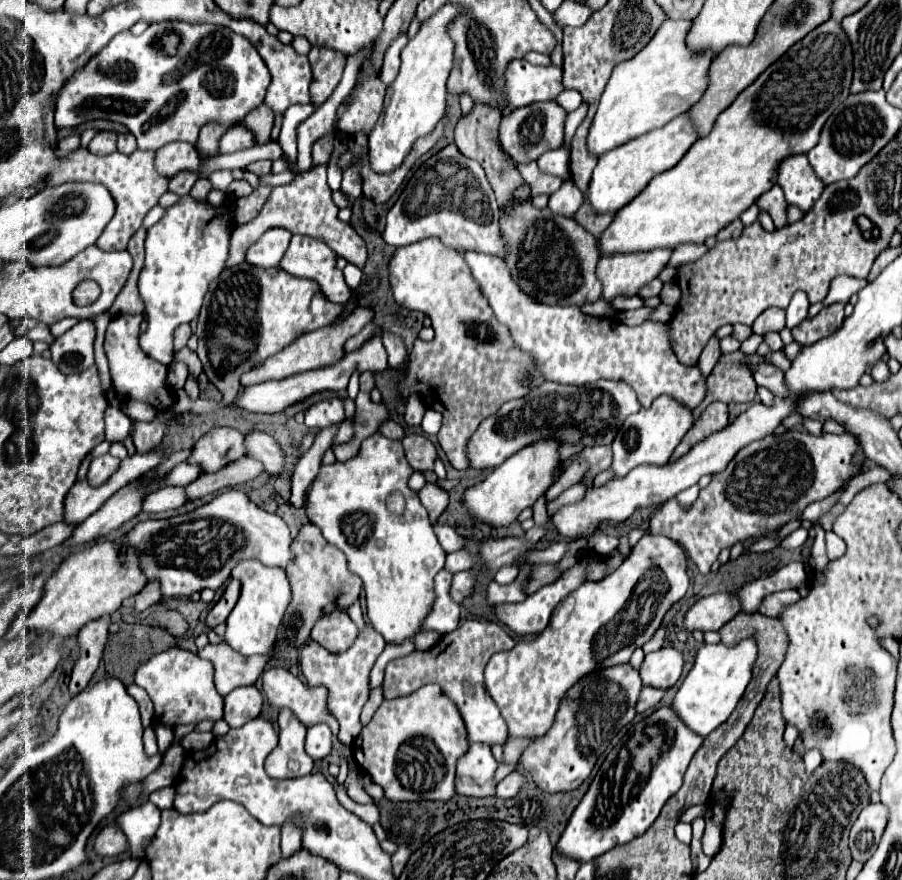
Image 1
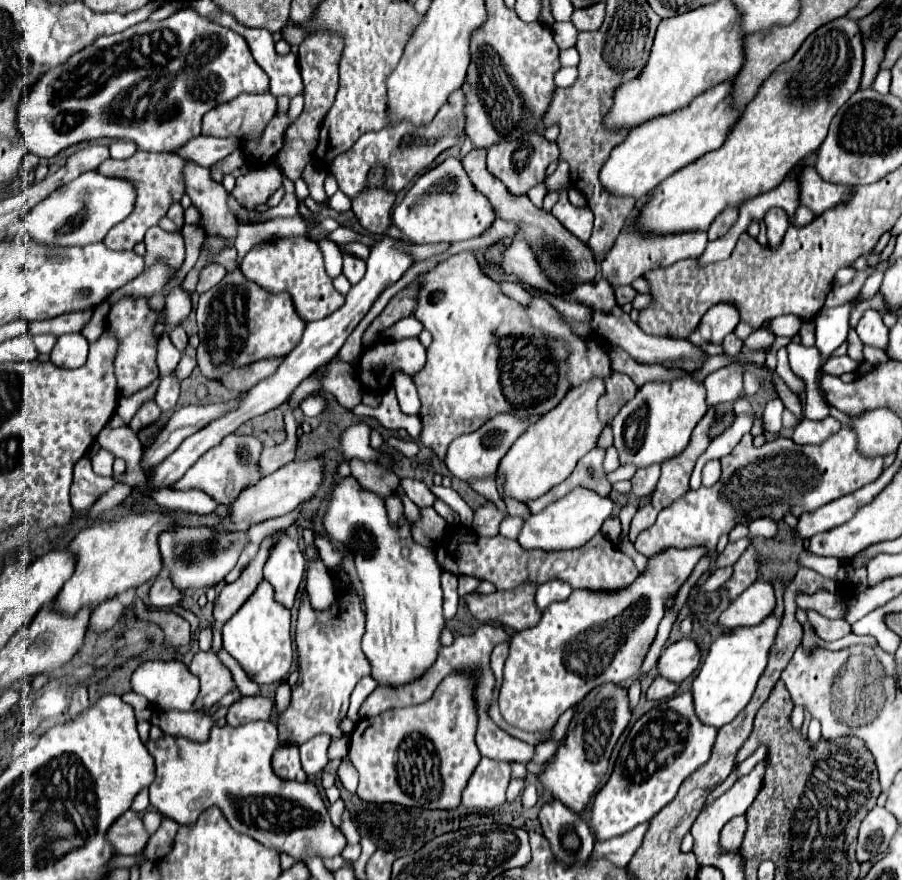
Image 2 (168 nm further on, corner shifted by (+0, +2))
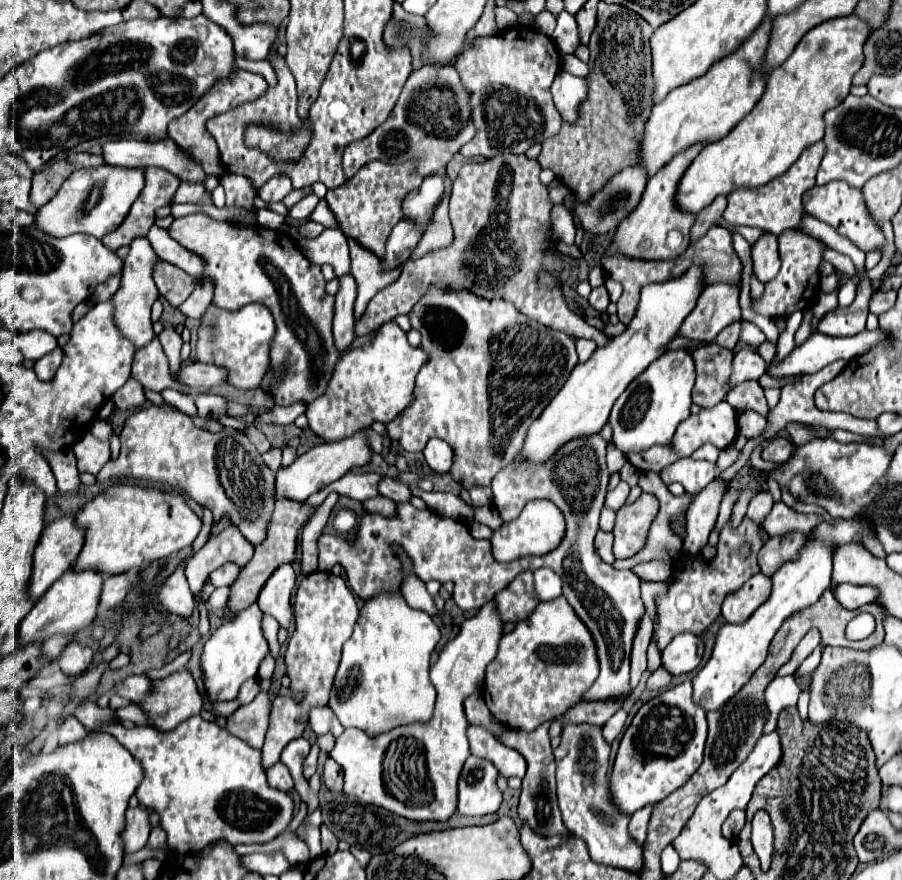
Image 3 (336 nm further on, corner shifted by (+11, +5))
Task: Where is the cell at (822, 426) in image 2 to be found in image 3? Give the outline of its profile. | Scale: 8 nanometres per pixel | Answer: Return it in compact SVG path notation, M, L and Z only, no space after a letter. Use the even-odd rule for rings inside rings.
M776 437L768 445L764 445L762 459L764 461L774 461L774 463L784 463L784 461L788 461L790 451L792 451L792 443L788 439Z

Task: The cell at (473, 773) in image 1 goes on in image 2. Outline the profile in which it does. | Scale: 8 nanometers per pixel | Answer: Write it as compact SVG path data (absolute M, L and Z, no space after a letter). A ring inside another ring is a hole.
M481 758L479 766L471 774L463 790L463 806L491 810L505 802L505 790L511 780L511 768L507 762Z

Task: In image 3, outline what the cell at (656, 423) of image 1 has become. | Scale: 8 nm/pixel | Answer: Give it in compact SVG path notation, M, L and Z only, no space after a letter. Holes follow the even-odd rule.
M666 351L644 373L640 373L626 391L616 399L610 425L614 431L614 445L622 453L638 453L654 445L668 445L680 421L690 417L692 387L694 387L694 363L690 351ZM644 393L648 393L648 405L644 409Z

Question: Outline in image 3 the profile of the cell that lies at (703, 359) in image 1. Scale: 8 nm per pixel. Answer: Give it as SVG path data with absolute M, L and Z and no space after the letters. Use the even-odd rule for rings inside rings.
M714 283L704 289L696 309L682 323L680 335L702 343L714 341L724 327L740 319L738 293L740 287L730 283Z

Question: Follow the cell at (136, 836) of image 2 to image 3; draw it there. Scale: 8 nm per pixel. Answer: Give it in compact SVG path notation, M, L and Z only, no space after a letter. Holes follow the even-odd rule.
M144 807L128 809L126 811L126 829L122 833L124 851L128 855L140 851L148 843L150 829L152 829L152 825L150 825L150 819L148 819L148 811Z

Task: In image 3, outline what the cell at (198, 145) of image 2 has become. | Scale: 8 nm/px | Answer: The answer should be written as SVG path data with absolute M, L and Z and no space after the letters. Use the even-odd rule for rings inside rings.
M118 139L102 145L102 157L106 165L120 167L160 167L180 177L180 181L204 183L206 173L184 151L176 147L172 139L158 143L138 139Z

